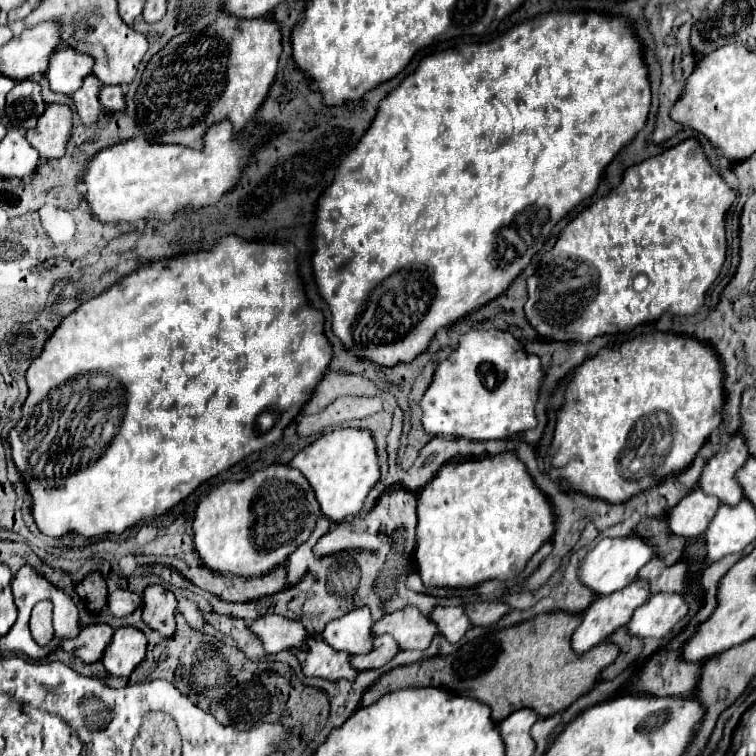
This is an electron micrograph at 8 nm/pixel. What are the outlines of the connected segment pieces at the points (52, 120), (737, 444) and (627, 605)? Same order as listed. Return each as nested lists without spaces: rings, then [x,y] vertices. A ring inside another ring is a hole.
[[[49,104],[39,116],[37,126],[29,128],[25,138],[39,152],[41,160],[61,158],[73,126],[73,112],[65,104]]]
[[[735,434],[719,452],[705,464],[705,470],[699,478],[699,488],[709,494],[717,496],[721,504],[735,506],[743,498],[743,490],[735,482],[735,472],[745,464],[749,458],[745,440]]]
[[[637,580],[637,582],[631,582],[627,588],[615,592],[615,594],[609,594],[609,596],[601,596],[597,598],[581,616],[581,624],[577,626],[577,630],[573,632],[573,638],[571,638],[571,646],[575,652],[587,652],[589,648],[597,646],[599,642],[603,642],[607,636],[611,636],[617,628],[625,626],[633,614],[633,610],[637,606],[641,606],[645,600],[649,600],[651,592],[649,592],[649,582],[645,580]]]

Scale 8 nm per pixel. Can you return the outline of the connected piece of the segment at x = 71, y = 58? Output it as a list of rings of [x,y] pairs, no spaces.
[[[61,46],[51,54],[45,78],[53,92],[69,96],[81,86],[83,78],[91,74],[91,70],[93,58],[89,54],[81,54],[71,46]]]

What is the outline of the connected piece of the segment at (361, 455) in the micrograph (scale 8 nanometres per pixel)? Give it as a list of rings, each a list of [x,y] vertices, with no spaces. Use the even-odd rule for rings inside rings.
[[[333,430],[305,446],[289,466],[301,470],[313,486],[321,512],[331,522],[343,522],[347,516],[357,516],[369,490],[379,482],[377,450],[371,432],[367,430]]]

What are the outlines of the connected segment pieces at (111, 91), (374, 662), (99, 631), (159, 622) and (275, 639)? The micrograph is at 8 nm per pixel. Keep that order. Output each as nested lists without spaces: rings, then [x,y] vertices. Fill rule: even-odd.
[[[101,86],[99,90],[99,102],[105,110],[109,112],[119,112],[125,108],[125,102],[123,102],[123,88],[121,86]]]
[[[381,636],[381,638],[375,638],[375,648],[369,654],[355,656],[351,662],[359,670],[365,670],[365,668],[383,668],[387,662],[391,662],[395,658],[395,654],[399,650],[401,648],[397,646],[397,642],[393,642],[391,636]]]
[[[91,624],[81,628],[79,636],[69,642],[69,650],[77,654],[83,662],[93,664],[101,660],[101,654],[105,652],[105,646],[113,640],[115,630],[109,624]]]
[[[147,586],[143,592],[143,622],[161,632],[165,638],[175,634],[175,610],[177,598],[163,586]]]
[[[269,614],[257,618],[251,624],[251,630],[261,638],[269,654],[295,648],[305,650],[305,638],[309,638],[309,632],[305,630],[305,626],[301,626],[301,622],[293,622],[281,614]]]

